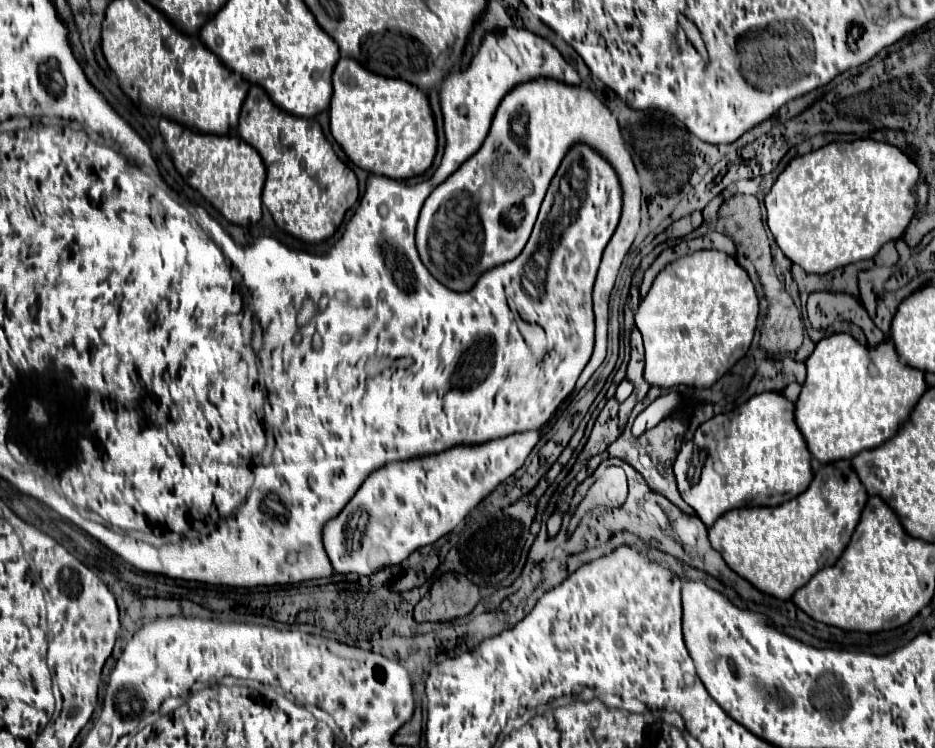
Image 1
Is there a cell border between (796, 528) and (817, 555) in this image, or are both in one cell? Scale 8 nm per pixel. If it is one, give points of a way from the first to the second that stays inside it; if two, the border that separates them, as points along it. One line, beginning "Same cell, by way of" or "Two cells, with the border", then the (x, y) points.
Same cell, by way of (813, 540)

